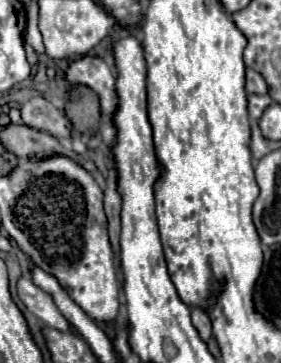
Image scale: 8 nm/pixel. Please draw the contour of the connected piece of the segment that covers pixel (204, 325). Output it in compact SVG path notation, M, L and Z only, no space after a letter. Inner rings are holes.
M191 307L191 319L193 319L193 325L197 327L201 339L207 341L207 339L213 335L211 315L209 315L205 309L201 309L201 307Z

